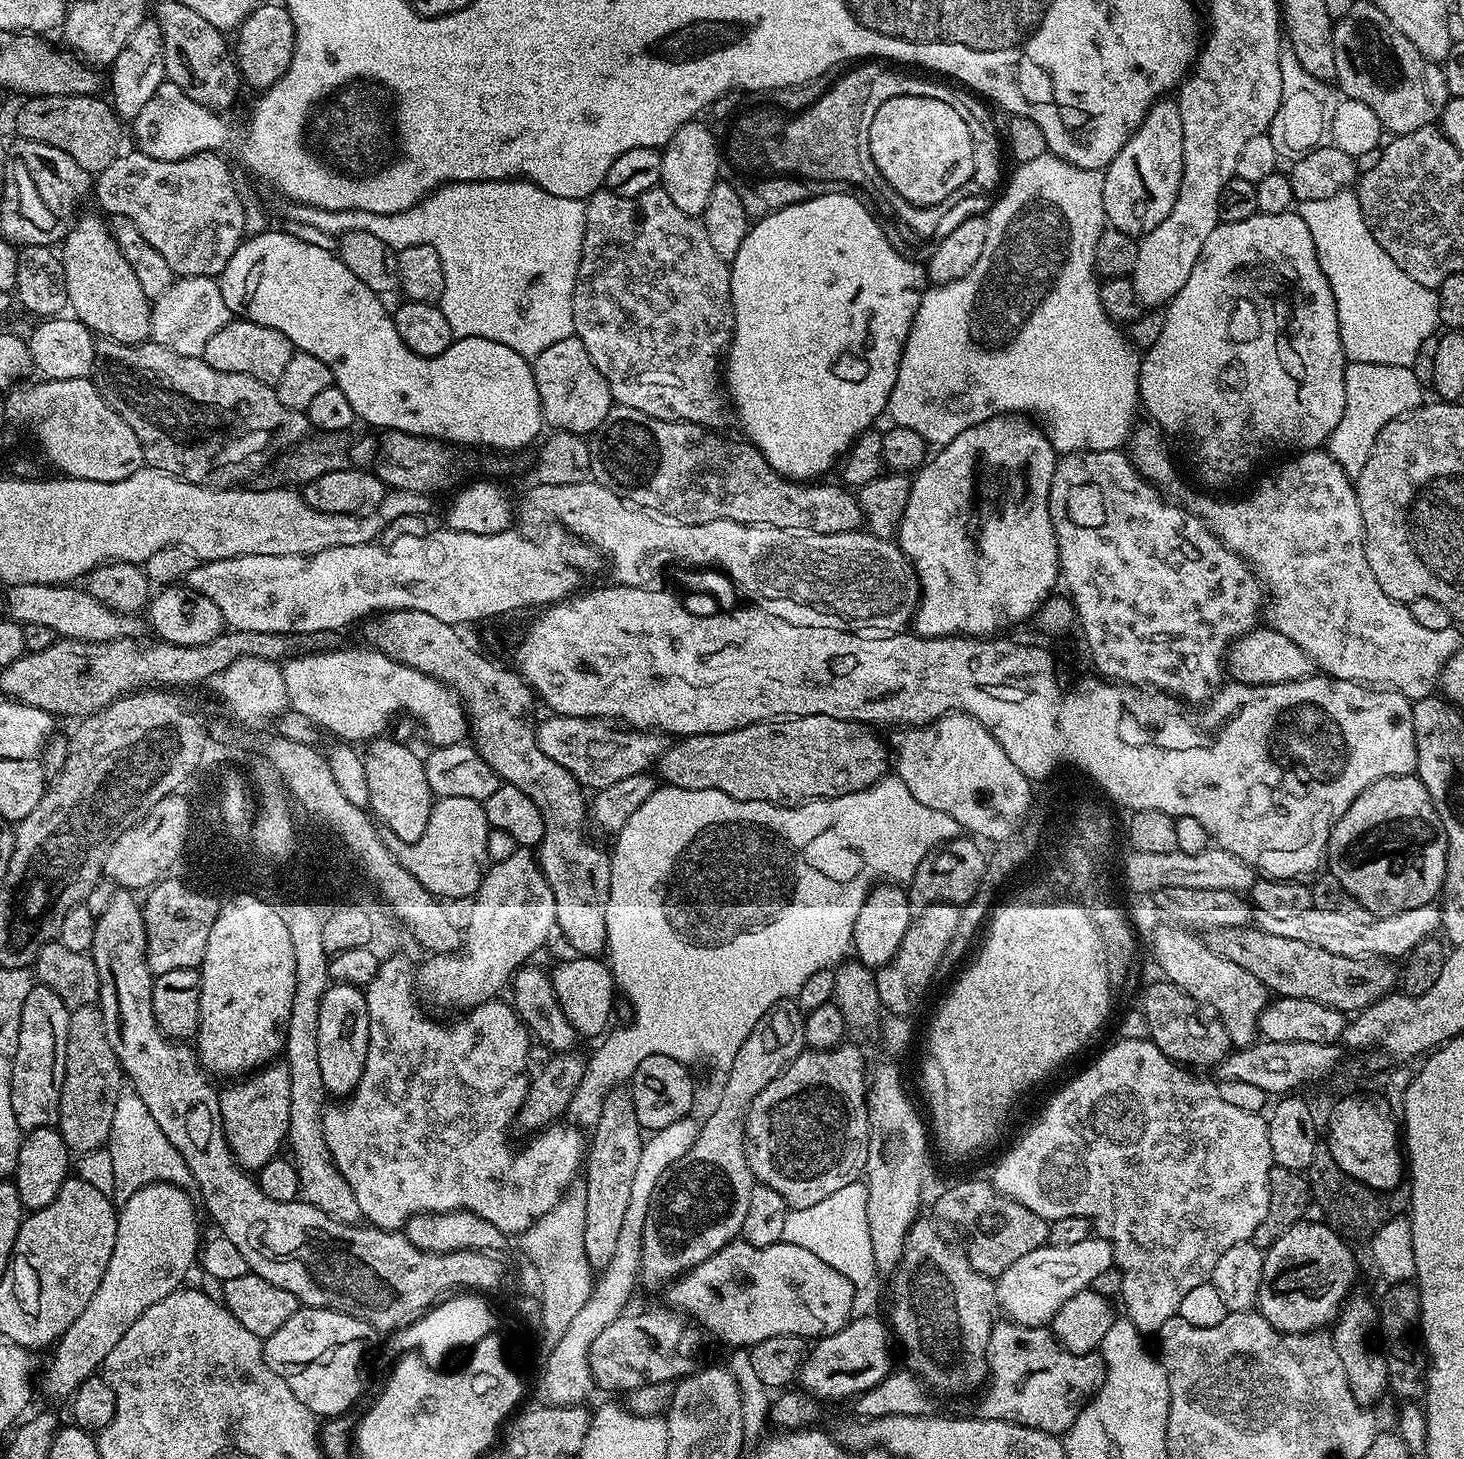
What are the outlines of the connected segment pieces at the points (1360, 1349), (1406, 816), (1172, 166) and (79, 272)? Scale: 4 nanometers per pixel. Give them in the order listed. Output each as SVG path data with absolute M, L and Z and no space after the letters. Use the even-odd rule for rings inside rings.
M1357 1294L1349 1295L1344 1301L1334 1323L1330 1328L1330 1339L1334 1350L1338 1350L1338 1358L1342 1358L1342 1366L1346 1370L1346 1382L1350 1386L1350 1394L1354 1394L1354 1398L1360 1404L1372 1406L1372 1403L1379 1398L1380 1395L1385 1395L1388 1386L1388 1371L1386 1370L1386 1362L1383 1355L1379 1351L1372 1349L1372 1344L1368 1341L1368 1328L1375 1329L1378 1324L1378 1308L1368 1296L1356 1296Z
M1413 774L1382 778L1350 802L1350 810L1332 828L1326 868L1366 910L1384 917L1433 903L1444 886L1447 857L1442 818L1426 786Z
M1161 98L1152 105L1138 130L1103 169L1102 206L1107 223L1126 234L1143 238L1170 210L1182 186L1182 110L1176 98Z
M103 215L82 216L64 237L64 252L59 253L66 274L71 315L81 320L97 337L123 344L145 343L152 334L150 298L142 290L138 278L134 278L130 262L126 262L118 242L112 237L109 221Z

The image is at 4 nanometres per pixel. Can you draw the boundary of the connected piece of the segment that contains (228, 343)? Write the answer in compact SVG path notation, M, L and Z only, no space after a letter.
M232 318L226 326L222 326L222 330L218 330L218 334L211 336L210 342L206 342L202 359L214 366L214 370L250 374L250 378L258 378L262 383L274 386L286 371L293 351L290 338L286 338L286 334L253 320Z

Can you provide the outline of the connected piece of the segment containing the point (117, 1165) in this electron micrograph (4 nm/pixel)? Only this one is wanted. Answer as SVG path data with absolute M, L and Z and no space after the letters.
M126 1086L119 1092L106 1150L110 1152L111 1191L117 1203L123 1204L138 1190L150 1184L169 1183L186 1188L193 1183L185 1159L166 1138L166 1134L162 1133L162 1128L147 1109L146 1102L131 1086Z

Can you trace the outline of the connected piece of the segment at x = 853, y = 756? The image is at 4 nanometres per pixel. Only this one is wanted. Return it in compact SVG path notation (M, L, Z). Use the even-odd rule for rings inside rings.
M822 714L813 716L782 716L771 720L759 720L756 724L742 726L734 730L726 730L722 734L698 734L697 736L686 736L669 743L666 751L661 754L659 760L654 765L654 772L665 785L673 788L689 788L690 790L718 790L735 800L761 800L767 804L783 804L791 806L793 804L802 804L809 800L829 800L838 798L842 794L854 794L863 788L870 788L885 779L890 772L890 748L887 743L884 744L872 732L867 732L863 723L854 720L839 720L830 718Z

